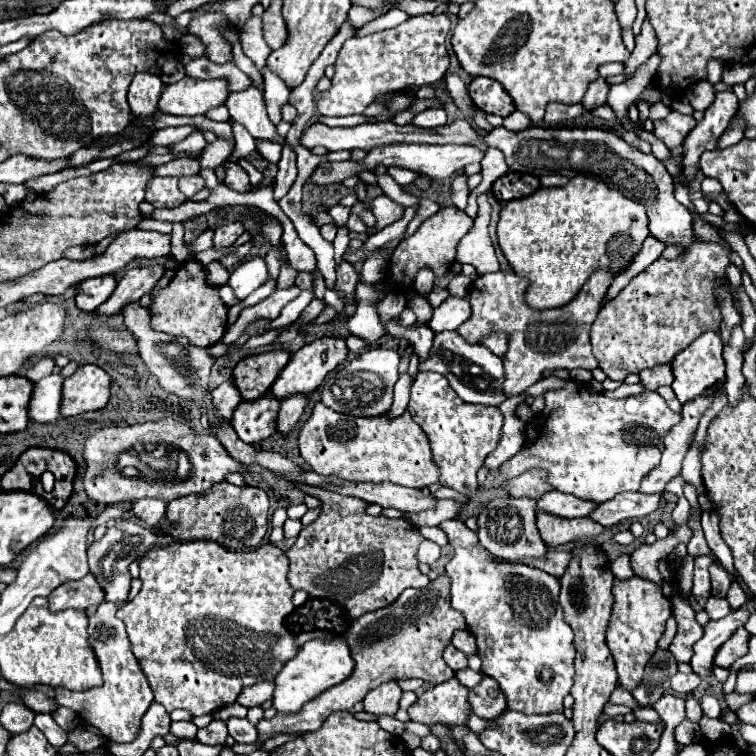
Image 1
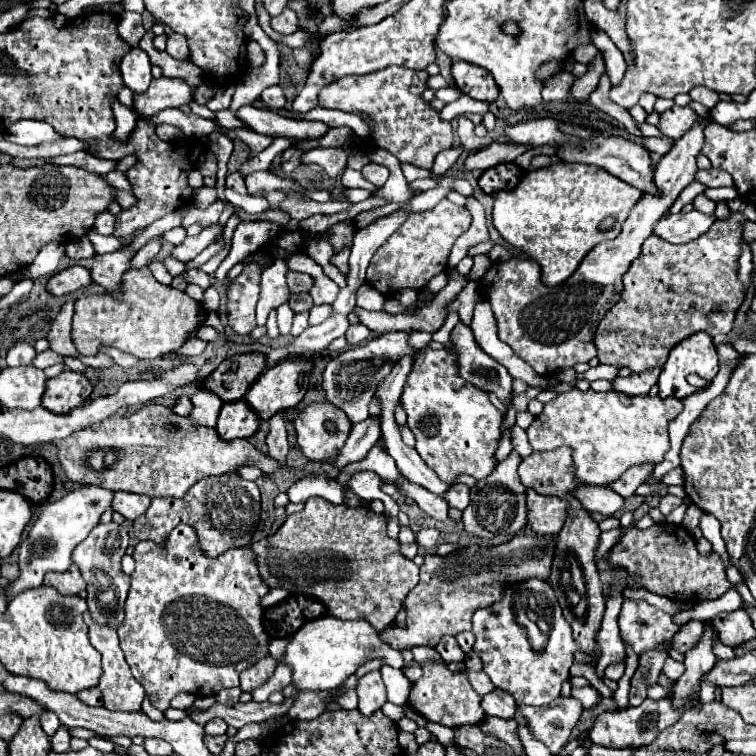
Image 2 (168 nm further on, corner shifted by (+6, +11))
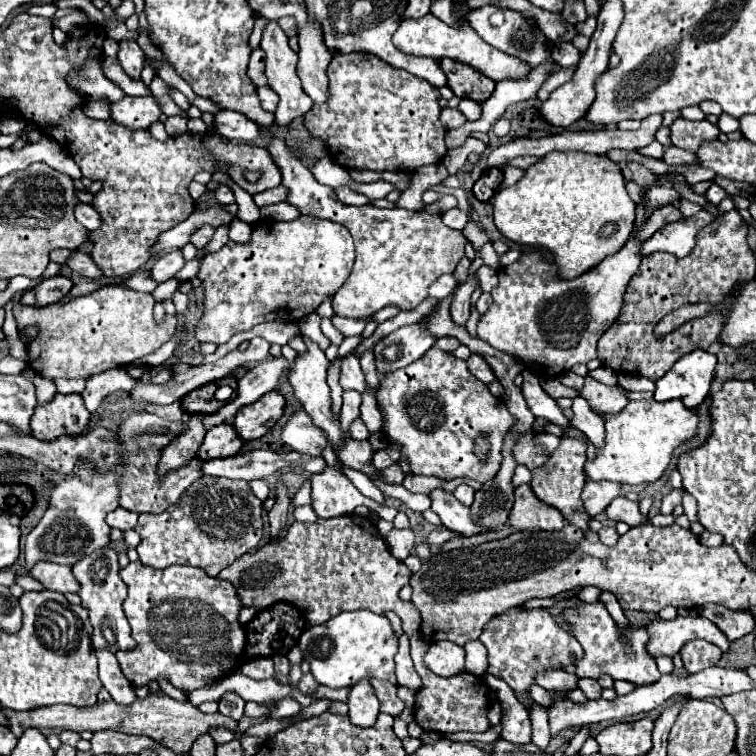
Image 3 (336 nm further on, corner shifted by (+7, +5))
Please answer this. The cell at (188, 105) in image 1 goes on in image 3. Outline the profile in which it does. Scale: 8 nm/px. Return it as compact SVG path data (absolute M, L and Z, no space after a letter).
M153 95L123 97L113 103L111 117L129 129L149 129L161 117L161 105Z

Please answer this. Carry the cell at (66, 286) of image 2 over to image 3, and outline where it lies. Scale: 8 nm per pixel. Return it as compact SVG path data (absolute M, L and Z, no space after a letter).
M55 275L39 285L35 285L33 289L25 291L21 297L23 305L31 305L31 307L43 307L43 305L53 305L59 303L67 297L67 293L71 291L73 283L69 277L63 275Z

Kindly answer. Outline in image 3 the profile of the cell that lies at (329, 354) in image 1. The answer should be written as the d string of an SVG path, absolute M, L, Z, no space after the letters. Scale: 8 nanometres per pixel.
M271 391L263 395L263 399L257 399L251 403L251 407L243 407L239 415L235 415L233 425L239 431L241 439L259 439L263 437L283 415L285 409L285 397L279 391Z

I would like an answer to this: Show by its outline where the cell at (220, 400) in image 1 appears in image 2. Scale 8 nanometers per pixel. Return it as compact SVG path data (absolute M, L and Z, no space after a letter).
M204 389L196 391L192 397L192 411L190 411L190 423L194 427L214 427L216 417L222 409L222 401L218 397L212 397L212 393L204 393Z

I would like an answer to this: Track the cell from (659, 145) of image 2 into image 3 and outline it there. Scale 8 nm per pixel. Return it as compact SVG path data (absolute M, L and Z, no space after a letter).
M667 147L663 161L667 165L681 165L681 163L697 163L697 155L693 155L691 151L683 151L677 147Z

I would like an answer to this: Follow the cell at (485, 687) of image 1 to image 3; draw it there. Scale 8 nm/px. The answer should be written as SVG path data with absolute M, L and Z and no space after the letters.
M485 675L485 683L489 685L489 689L493 689L497 693L497 701L499 701L501 711L503 711L503 715L501 715L501 727L503 727L501 737L505 741L515 743L515 745L529 743L531 741L529 713L519 703L513 689L493 675Z

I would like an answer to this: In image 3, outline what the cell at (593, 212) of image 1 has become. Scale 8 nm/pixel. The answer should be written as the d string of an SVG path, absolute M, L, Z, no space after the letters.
M555 151L545 155L525 171L521 181L497 191L495 199L491 199L491 205L497 229L513 243L537 245L551 251L561 279L575 279L583 271L595 267L603 257L619 251L627 241L635 221L635 203L625 189L625 179L619 165L609 161L605 155L591 155L581 151Z

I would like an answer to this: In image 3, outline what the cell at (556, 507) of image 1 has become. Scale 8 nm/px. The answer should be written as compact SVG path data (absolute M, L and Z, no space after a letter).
M617 497L611 501L611 505L605 509L605 515L613 521L625 521L629 527L637 527L649 521L649 517L643 517L639 513L637 503L625 499L625 497Z

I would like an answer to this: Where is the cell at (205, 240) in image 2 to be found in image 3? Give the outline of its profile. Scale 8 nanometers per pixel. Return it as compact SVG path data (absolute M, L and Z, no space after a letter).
M181 249L165 253L163 257L157 259L157 263L151 267L151 275L157 281L167 281L169 277L173 277L175 273L179 273L185 265L185 257L181 253Z

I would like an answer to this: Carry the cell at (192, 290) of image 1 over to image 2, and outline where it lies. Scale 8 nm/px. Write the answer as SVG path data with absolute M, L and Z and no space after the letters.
M148 267L128 269L120 293L86 293L74 303L72 343L80 355L96 355L102 347L114 347L140 359L154 359L182 347L186 335L202 323L200 305L184 291L158 283Z

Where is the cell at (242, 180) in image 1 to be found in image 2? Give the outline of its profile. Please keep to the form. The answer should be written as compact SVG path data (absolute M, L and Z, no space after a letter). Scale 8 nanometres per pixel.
M240 173L228 175L228 177L226 177L226 187L234 189L234 191L238 191L238 193L242 193L242 195L246 195L246 185L244 185L244 179L242 179Z

